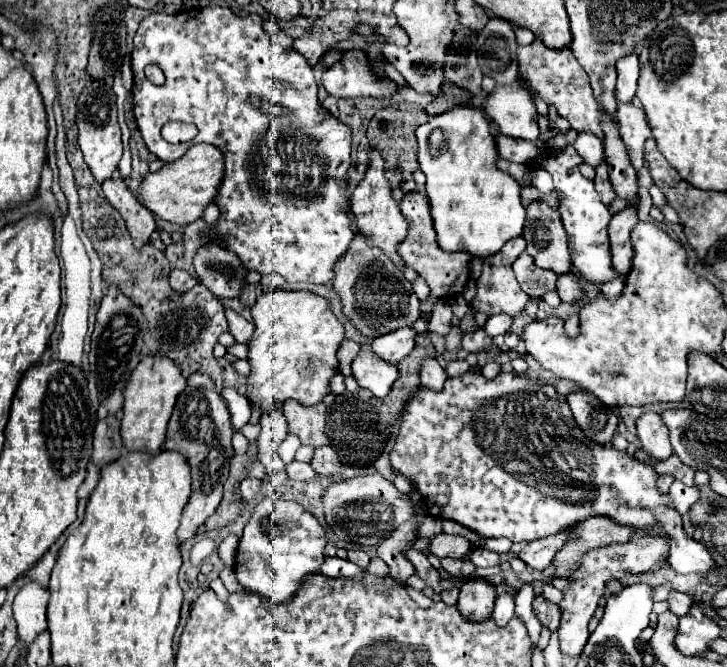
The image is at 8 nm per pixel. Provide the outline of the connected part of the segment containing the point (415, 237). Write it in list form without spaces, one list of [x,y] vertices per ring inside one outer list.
[[[409,192],[405,194],[403,202],[401,202],[401,214],[405,216],[405,220],[409,222],[409,234],[407,238],[399,244],[397,252],[399,256],[419,274],[427,280],[431,294],[425,302],[421,302],[421,318],[429,320],[433,306],[437,300],[449,300],[453,296],[459,296],[469,280],[469,262],[471,256],[467,252],[445,252],[437,246],[437,236],[433,230],[433,220],[431,220],[431,212],[429,212],[429,204],[425,200],[427,196],[419,194],[419,192]]]

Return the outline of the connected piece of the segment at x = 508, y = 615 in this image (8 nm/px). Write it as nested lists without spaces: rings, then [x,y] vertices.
[[[503,592],[497,596],[495,600],[495,612],[493,612],[493,620],[497,620],[497,624],[507,624],[511,618],[515,616],[515,602],[513,602],[513,594]]]

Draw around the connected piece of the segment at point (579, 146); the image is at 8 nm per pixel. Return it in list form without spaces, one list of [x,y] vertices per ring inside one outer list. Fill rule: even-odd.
[[[579,132],[577,140],[573,142],[573,148],[593,168],[603,160],[603,142],[597,136],[593,136],[591,132]]]

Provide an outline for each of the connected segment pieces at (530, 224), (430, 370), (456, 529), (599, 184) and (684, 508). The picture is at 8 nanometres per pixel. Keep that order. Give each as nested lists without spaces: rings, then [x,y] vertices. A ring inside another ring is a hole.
[[[533,202],[527,208],[523,238],[527,238],[527,252],[531,252],[531,258],[539,268],[551,270],[557,276],[571,270],[567,234],[559,212],[545,202]]]
[[[429,358],[419,368],[419,378],[421,378],[423,386],[429,386],[431,390],[441,390],[443,382],[447,380],[447,374],[445,374],[445,370],[441,368],[441,364],[435,358]]]
[[[451,520],[443,522],[443,532],[447,532],[447,534],[459,534],[459,536],[465,536],[465,538],[469,538],[471,542],[475,542],[475,540],[479,540],[479,538],[481,538],[479,534],[475,534],[475,532],[471,532],[469,528],[465,528],[465,526],[457,524],[457,522],[451,522]]]
[[[599,164],[597,168],[595,168],[595,172],[597,172],[597,176],[595,176],[595,188],[597,188],[597,192],[599,192],[599,196],[601,196],[601,200],[603,200],[603,204],[609,204],[613,198],[617,198],[617,194],[613,192],[613,188],[611,188],[611,182],[609,182],[609,174],[607,174],[607,164]]]
[[[677,480],[671,484],[669,494],[671,494],[673,504],[675,504],[675,508],[677,508],[677,512],[679,512],[679,514],[689,512],[691,504],[693,504],[693,502],[697,502],[697,500],[699,500],[699,496],[701,496],[701,492],[699,492],[699,488],[697,488],[697,486],[691,486],[691,488],[689,488],[689,486],[685,486],[685,484],[677,482]]]

